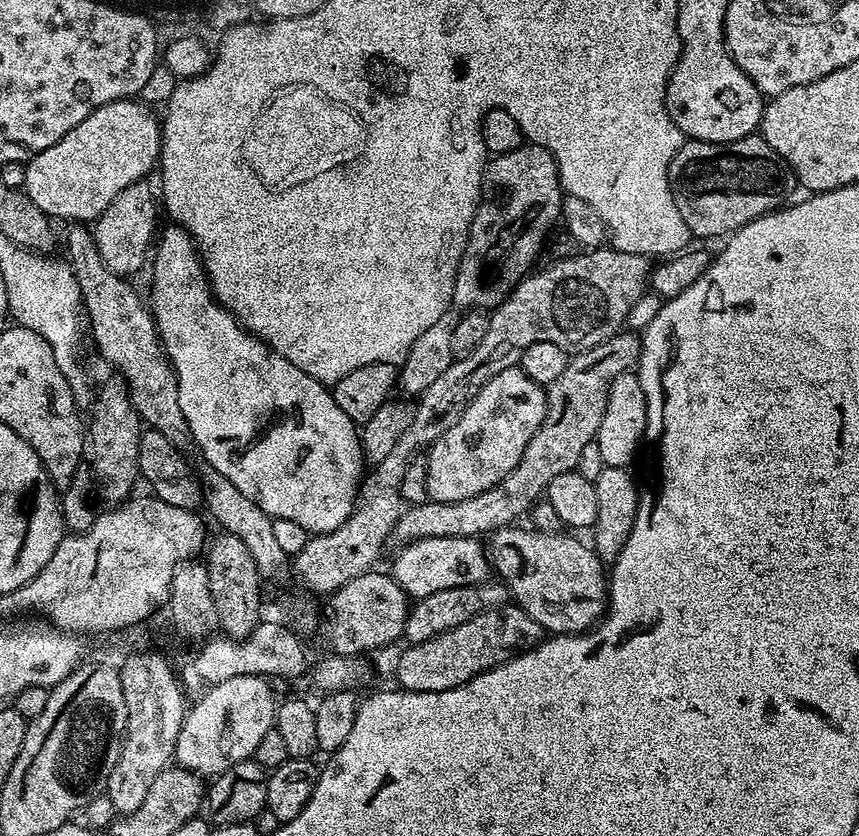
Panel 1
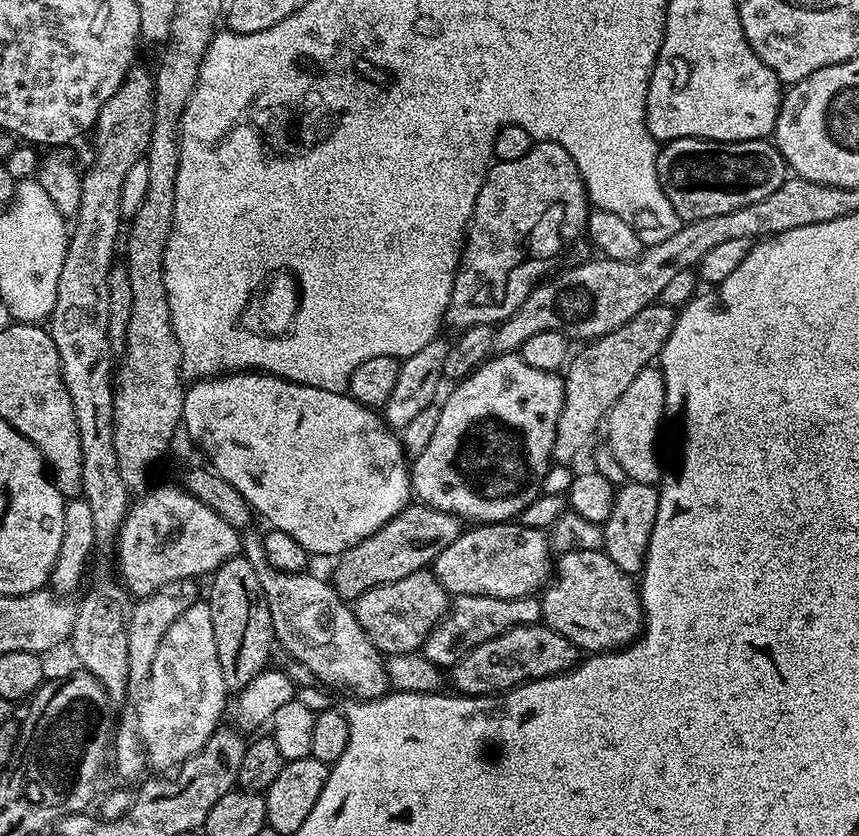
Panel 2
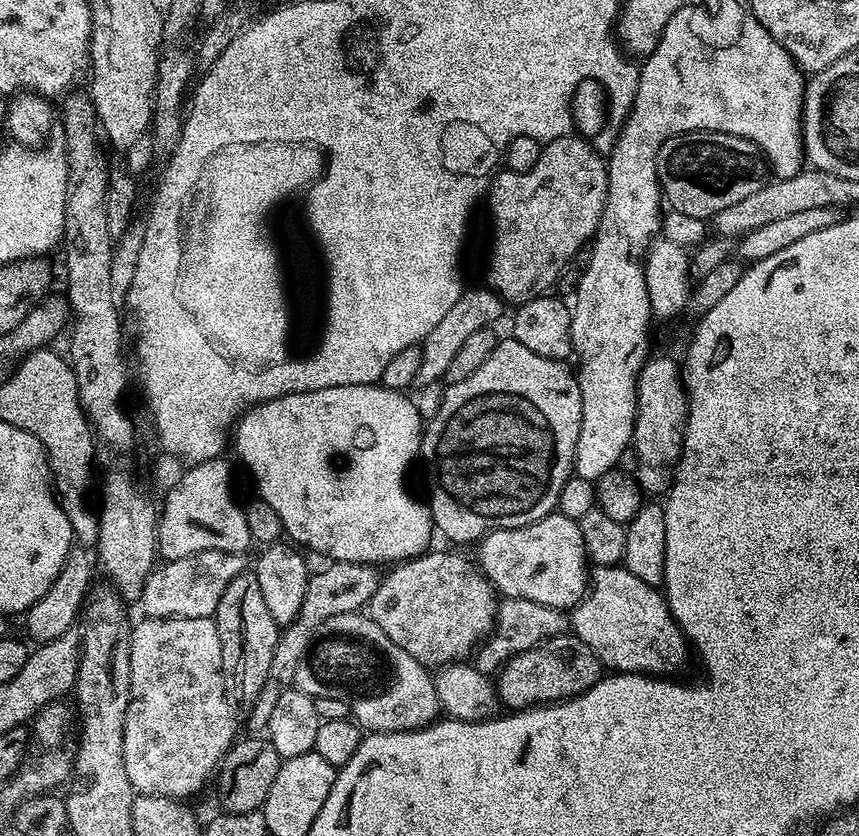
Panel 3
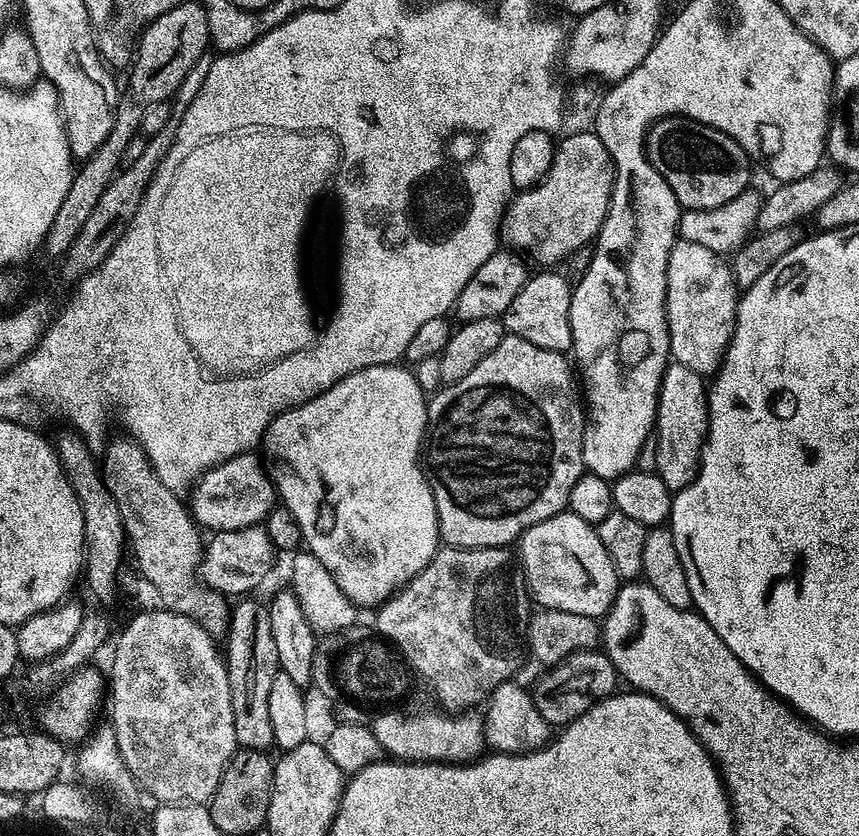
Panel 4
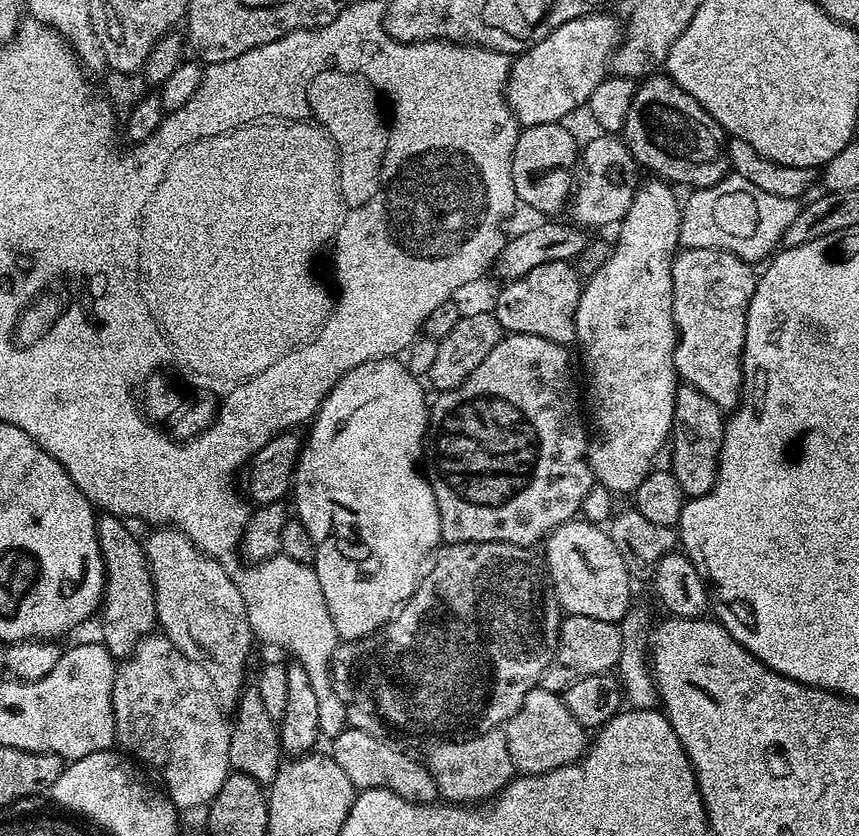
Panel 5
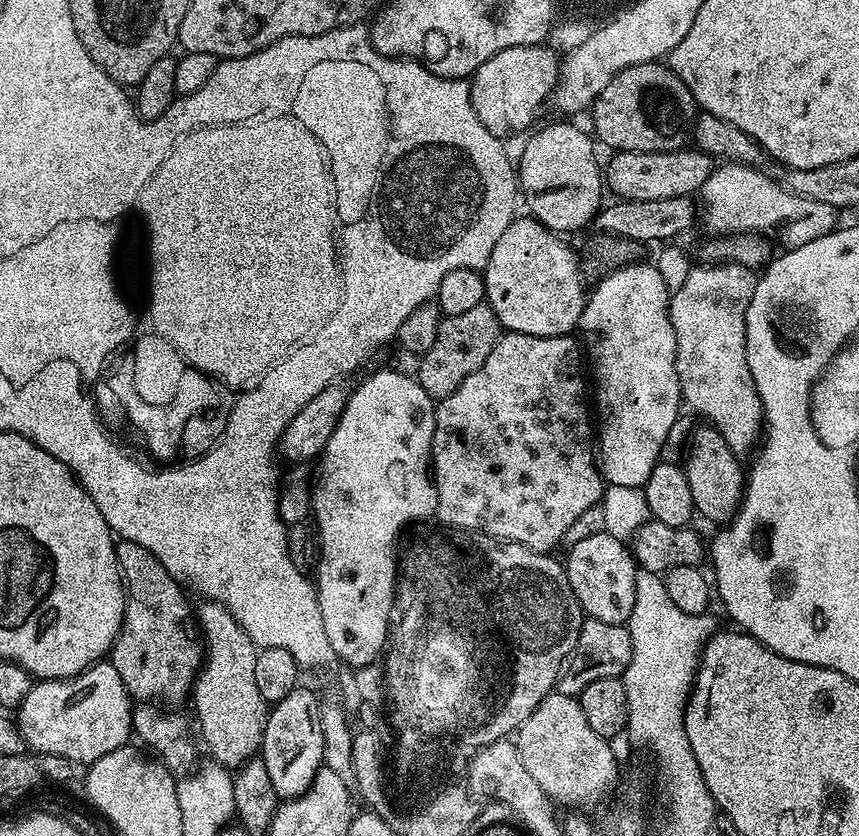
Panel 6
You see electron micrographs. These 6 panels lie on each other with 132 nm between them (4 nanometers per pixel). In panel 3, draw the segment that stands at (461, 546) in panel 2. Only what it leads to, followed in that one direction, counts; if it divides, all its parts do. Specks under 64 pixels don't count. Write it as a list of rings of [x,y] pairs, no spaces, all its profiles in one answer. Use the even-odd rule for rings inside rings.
[[[554,510],[538,522],[521,528],[496,528],[479,541],[475,563],[501,597],[530,598],[530,602],[542,602],[542,606],[554,606],[571,610],[580,603],[590,587],[590,561],[582,542],[582,530],[575,519]]]

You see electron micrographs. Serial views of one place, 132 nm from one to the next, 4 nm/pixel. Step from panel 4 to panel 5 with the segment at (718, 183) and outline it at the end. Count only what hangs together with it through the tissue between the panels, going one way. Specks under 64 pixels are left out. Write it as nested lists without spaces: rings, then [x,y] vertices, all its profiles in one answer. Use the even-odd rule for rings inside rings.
[[[664,74],[647,75],[635,85],[622,139],[641,169],[649,168],[669,185],[709,188],[730,172],[726,133],[720,123]]]

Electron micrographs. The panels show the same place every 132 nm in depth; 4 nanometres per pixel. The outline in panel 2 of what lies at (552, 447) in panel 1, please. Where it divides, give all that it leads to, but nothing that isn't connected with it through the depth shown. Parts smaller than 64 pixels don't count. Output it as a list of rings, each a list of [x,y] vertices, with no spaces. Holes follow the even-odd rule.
[[[659,302],[647,304],[630,318],[630,322],[591,341],[581,356],[571,357],[562,376],[564,409],[556,422],[554,460],[557,465],[571,465],[571,460],[595,438],[596,431],[599,428],[601,431],[614,402],[625,392],[626,386],[634,382],[634,374],[649,367],[659,357],[666,338],[670,338],[670,330],[676,329],[676,313],[677,309]],[[423,502],[409,503],[390,522],[386,522],[370,538],[362,538],[358,546],[335,557],[330,583],[345,602],[355,602],[366,590],[379,584],[393,584],[406,574],[425,571],[450,542],[462,531],[462,521],[453,512],[431,508]]]

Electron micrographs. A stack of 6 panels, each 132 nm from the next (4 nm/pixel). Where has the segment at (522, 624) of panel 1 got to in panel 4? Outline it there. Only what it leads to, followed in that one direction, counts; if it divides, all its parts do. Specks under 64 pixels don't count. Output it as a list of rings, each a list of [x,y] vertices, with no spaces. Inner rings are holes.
[[[591,648],[570,654],[562,663],[554,665],[532,685],[530,691],[532,704],[538,714],[546,718],[549,726],[563,726],[586,714],[586,710],[593,708],[599,700],[613,695],[617,688],[618,677],[614,662],[610,662],[604,651]]]

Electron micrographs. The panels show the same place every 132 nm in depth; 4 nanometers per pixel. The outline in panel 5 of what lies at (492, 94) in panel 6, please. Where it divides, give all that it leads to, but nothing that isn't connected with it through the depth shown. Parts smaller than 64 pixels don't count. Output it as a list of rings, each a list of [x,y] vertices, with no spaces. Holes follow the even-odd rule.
[[[593,10],[587,16],[579,16],[570,22],[566,22],[562,26],[558,26],[558,30],[554,30],[550,34],[546,34],[546,38],[542,38],[542,42],[538,42],[528,51],[519,53],[512,61],[512,69],[508,75],[508,86],[506,95],[508,98],[508,109],[512,111],[512,116],[516,120],[517,125],[529,128],[530,126],[542,126],[543,124],[559,124],[567,121],[567,116],[571,114],[575,108],[583,109],[587,105],[590,94],[594,94],[594,86],[598,86],[606,79],[610,72],[612,56],[616,52],[616,48],[621,44],[622,39],[622,24],[615,15],[607,16],[607,11]]]

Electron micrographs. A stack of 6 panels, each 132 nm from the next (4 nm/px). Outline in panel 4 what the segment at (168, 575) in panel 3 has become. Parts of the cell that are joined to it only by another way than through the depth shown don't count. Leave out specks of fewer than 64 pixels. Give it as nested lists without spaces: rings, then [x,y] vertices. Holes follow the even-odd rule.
[[[262,526],[243,528],[230,532],[217,532],[205,543],[204,557],[200,560],[198,579],[211,592],[219,592],[225,598],[240,598],[252,594],[256,587],[272,572],[272,559],[278,556],[276,547],[270,542],[270,534]]]

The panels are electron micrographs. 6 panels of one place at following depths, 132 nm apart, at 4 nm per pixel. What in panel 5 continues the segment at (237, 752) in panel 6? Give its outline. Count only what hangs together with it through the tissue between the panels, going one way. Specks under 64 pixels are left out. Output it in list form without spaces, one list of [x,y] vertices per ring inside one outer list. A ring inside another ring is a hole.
[[[160,526],[149,534],[148,540],[143,541],[144,556],[148,559],[148,569],[154,582],[156,595],[156,622],[159,631],[168,637],[186,658],[198,662],[206,674],[210,674],[210,682],[216,691],[216,698],[221,709],[235,709],[240,693],[246,687],[244,671],[248,668],[248,654],[254,645],[252,627],[246,614],[246,602],[238,590],[238,586],[213,556],[208,556],[184,532],[171,526]]]

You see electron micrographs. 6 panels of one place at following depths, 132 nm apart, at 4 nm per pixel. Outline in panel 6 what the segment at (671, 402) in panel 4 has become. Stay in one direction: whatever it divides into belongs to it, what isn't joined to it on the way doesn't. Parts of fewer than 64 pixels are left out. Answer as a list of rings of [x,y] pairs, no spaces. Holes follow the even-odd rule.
[[[697,427],[691,433],[682,467],[686,482],[690,486],[693,509],[699,515],[701,512],[706,519],[713,520],[716,526],[720,526],[736,515],[740,501],[744,499],[746,472],[743,467],[740,469],[741,461],[730,450],[730,446],[726,446],[726,438],[722,438],[722,434],[718,434],[716,428],[703,427]]]

